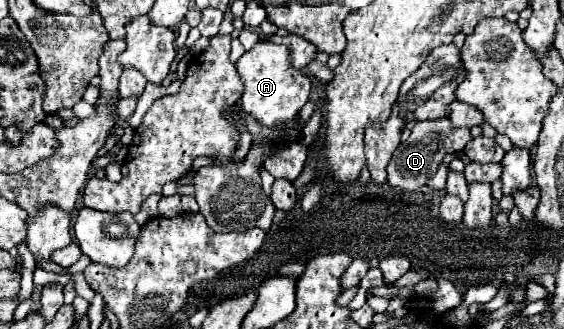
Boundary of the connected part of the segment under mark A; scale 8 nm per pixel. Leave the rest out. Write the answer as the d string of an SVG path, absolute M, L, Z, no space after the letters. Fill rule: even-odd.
M256 43L254 49L246 51L238 63L236 69L244 81L244 95L240 99L240 107L246 115L254 117L260 125L264 127L272 127L272 125L284 125L288 121L292 121L300 109L304 107L304 103L308 101L310 95L310 79L290 67L290 55L286 51L286 47L278 47L274 43Z

